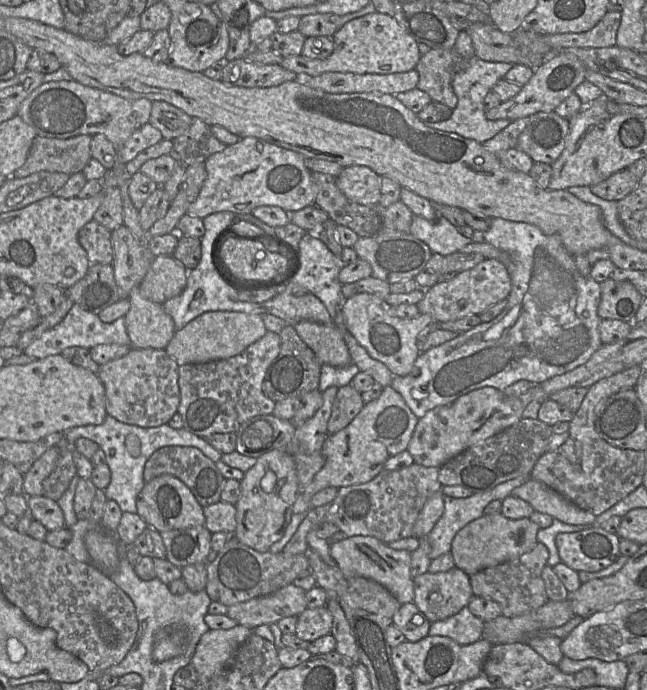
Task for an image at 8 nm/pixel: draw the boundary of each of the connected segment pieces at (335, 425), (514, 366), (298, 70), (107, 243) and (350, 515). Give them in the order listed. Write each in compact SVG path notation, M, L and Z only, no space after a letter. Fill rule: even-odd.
M352 384L338 388L328 421L328 434L334 434L345 428L362 410L364 402Z
M492 218L484 238L485 242L508 253L511 258L506 267L512 283L507 305L493 320L482 322L450 341L420 352L415 361L420 370L417 376L394 376L390 386L403 397L418 419L435 407L450 404L460 396L483 387L493 387L503 393L505 388L519 380L527 380L532 385L541 384L584 364L602 345L599 335L601 319L597 312L601 285L578 272L573 256L566 251L558 236L546 235L528 223ZM412 389L425 390L428 396L415 400Z
M379 12L347 22L335 32L332 39L334 50L326 59L288 56L283 58L280 65L300 77L326 72L387 75L414 70L421 57L419 43L394 18Z
M92 219L86 223L78 234L78 240L85 249L91 264L112 264L113 247L111 231Z
M414 462L399 470L382 470L369 482L339 488L333 501L307 512L282 553L307 556L307 534L325 522L336 525L347 537L372 536L385 544L412 537L413 526L426 501L443 487L438 473L437 467L425 467Z

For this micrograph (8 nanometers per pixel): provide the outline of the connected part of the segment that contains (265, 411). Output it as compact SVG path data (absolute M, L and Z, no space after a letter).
M266 334L240 354L229 359L179 366L180 403L178 413L187 431L207 438L216 433L237 433L243 423L273 413L275 403L262 390L266 372L281 350L279 334Z

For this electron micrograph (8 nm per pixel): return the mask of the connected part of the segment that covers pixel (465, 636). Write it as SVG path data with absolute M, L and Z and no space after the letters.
M467 607L444 620L431 623L430 636L445 636L460 645L469 645L482 638L484 622Z

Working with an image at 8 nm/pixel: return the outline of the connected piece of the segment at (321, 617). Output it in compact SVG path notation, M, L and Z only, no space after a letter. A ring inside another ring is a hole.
M324 607L306 608L297 617L296 636L304 641L313 642L331 633L333 618Z

